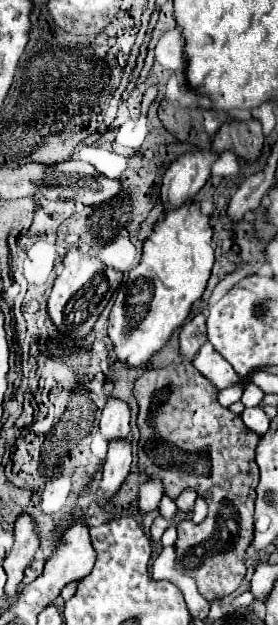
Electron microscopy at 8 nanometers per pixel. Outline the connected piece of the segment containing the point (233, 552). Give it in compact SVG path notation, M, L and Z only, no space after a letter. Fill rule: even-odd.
M190 362L170 364L166 368L146 370L134 384L134 398L138 400L138 466L146 474L154 474L164 482L164 492L176 500L184 488L196 490L208 502L208 516L202 524L182 522L178 524L176 540L176 568L192 576L198 584L198 592L214 602L232 594L244 580L246 550L252 544L252 510L258 486L258 466L254 460L254 450L260 440L258 434L242 424L242 418L228 408L222 408L216 400L218 388L204 378Z

